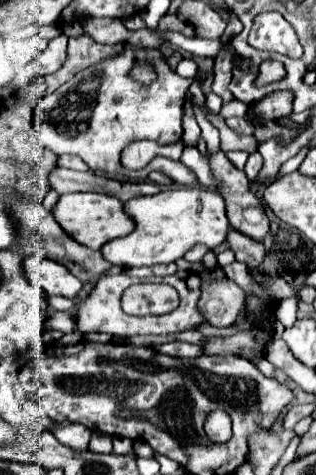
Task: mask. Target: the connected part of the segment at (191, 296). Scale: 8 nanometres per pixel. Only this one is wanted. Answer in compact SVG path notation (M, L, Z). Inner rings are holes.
M175 273L171 277L159 277L161 283L173 285L179 291L181 297L181 305L167 313L167 315L146 315L135 316L127 315L121 311L121 293L129 287L139 283L137 277L127 277L127 275L111 275L111 277L101 277L101 281L97 283L97 287L93 289L93 293L79 303L77 309L77 331L81 333L109 333L115 337L131 337L131 335L173 335L173 333L181 333L181 331L195 331L199 329L203 323L207 323L207 319L201 315L201 311L197 309L197 301L201 295L201 279L197 273L193 275L185 275L185 273Z

